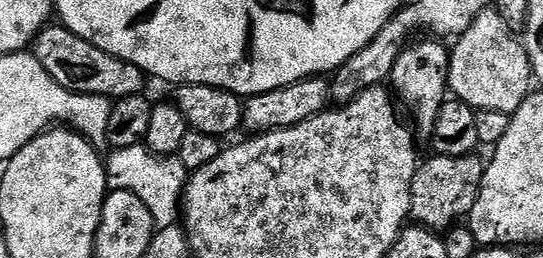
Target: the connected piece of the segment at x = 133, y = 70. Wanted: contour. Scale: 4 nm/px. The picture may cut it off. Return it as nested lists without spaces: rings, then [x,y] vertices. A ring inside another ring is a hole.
[[[62,26],[41,29],[33,41],[33,55],[57,83],[65,86],[65,90],[105,96],[112,102],[140,95],[144,91],[143,87],[149,83],[147,73],[133,66],[133,62],[125,62],[113,54],[105,54],[105,50],[97,50],[93,42],[77,38],[77,34]]]

